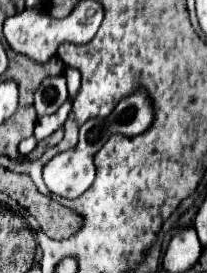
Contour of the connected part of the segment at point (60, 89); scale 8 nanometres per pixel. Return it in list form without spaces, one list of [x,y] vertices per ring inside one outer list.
[[[63,75],[43,79],[39,89],[35,91],[37,117],[55,113],[61,107],[61,103],[65,103],[65,99],[67,99],[67,85],[65,85],[65,77]]]

